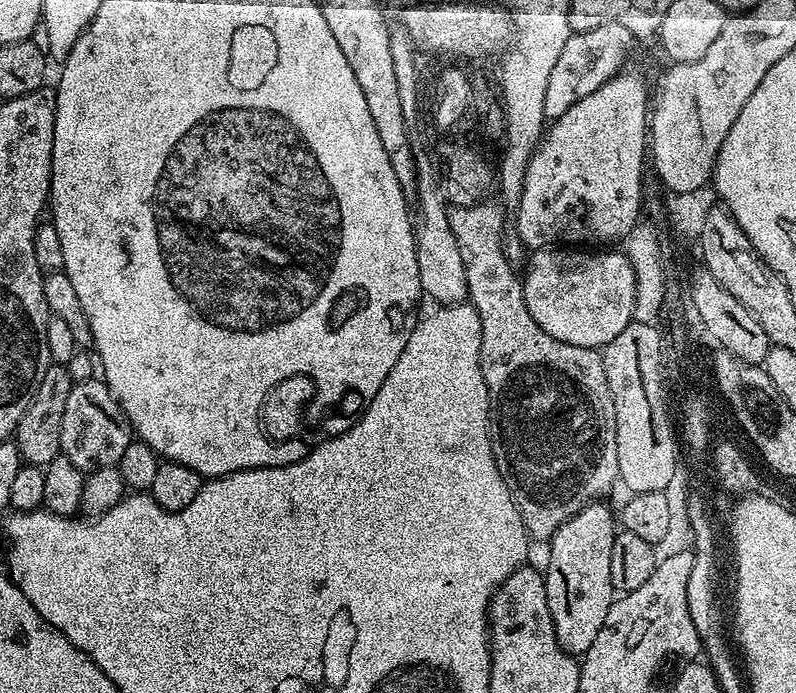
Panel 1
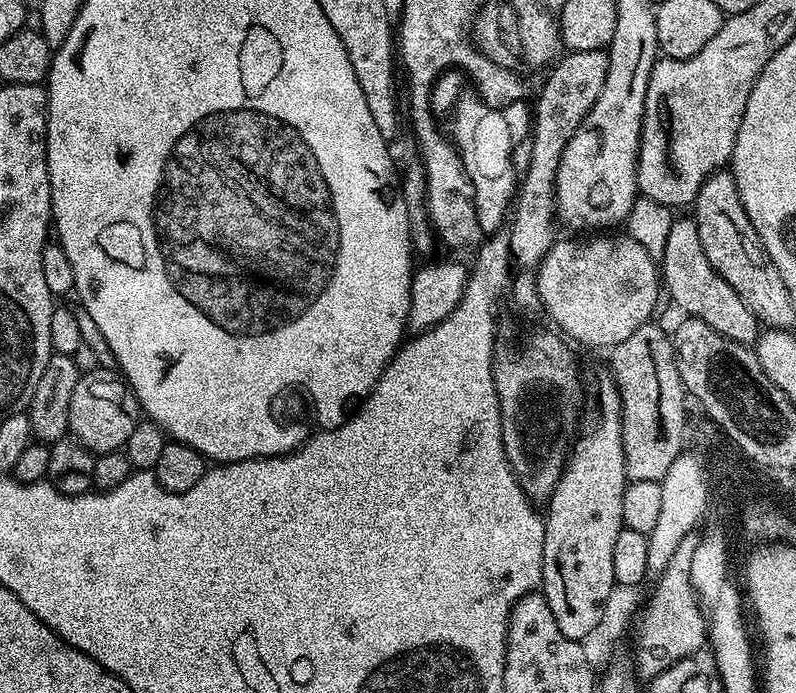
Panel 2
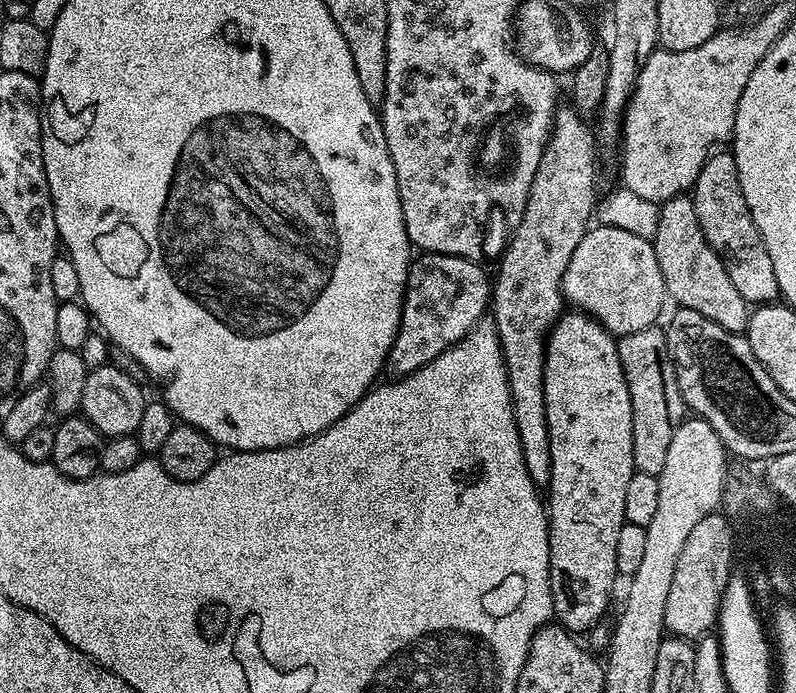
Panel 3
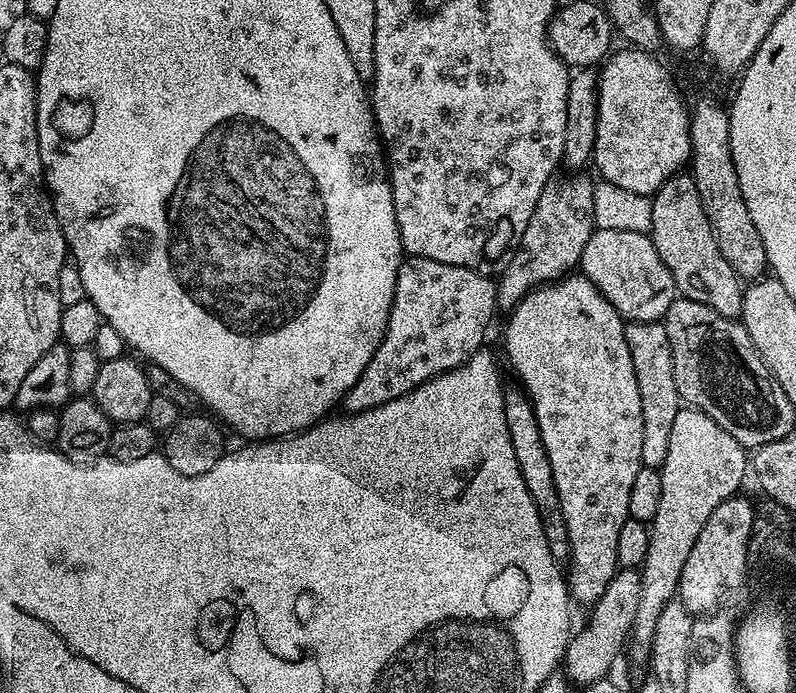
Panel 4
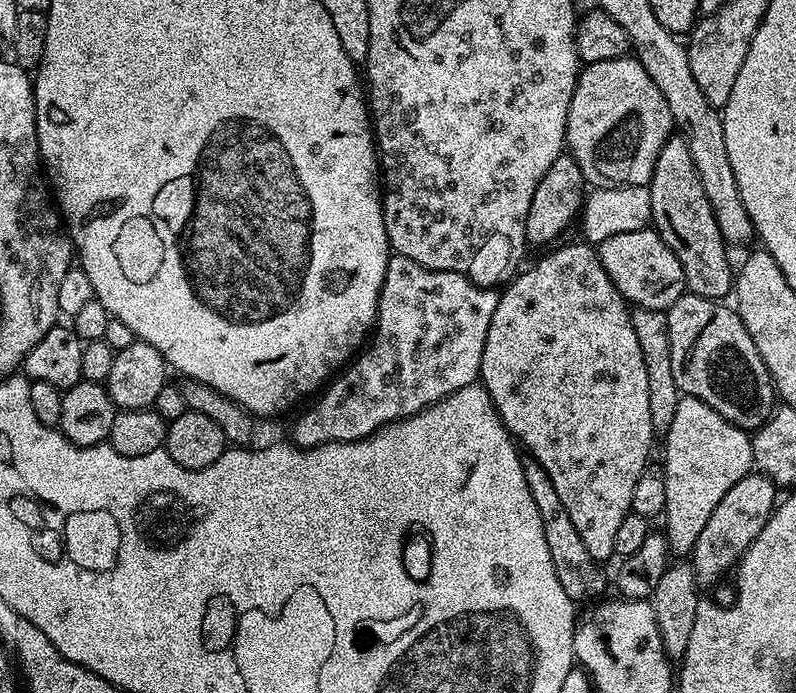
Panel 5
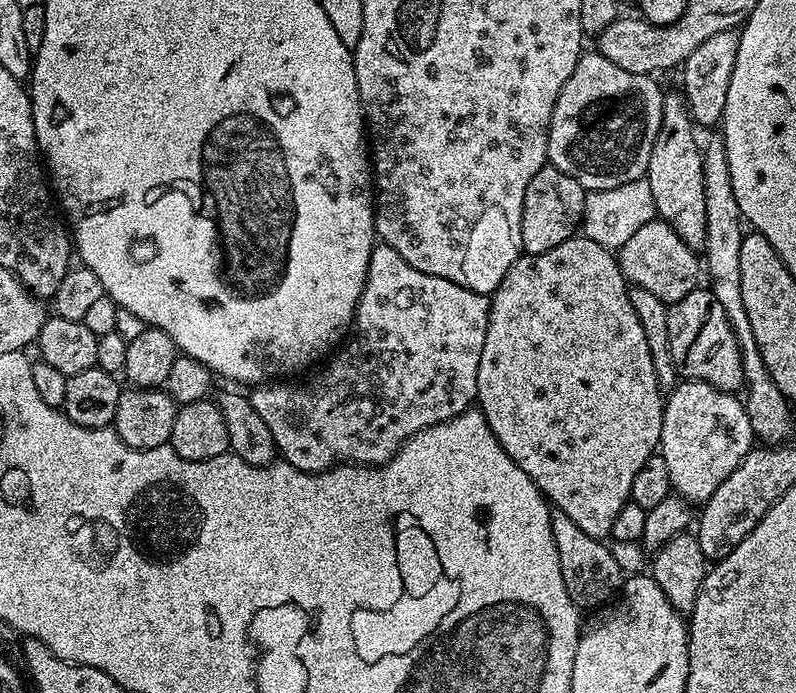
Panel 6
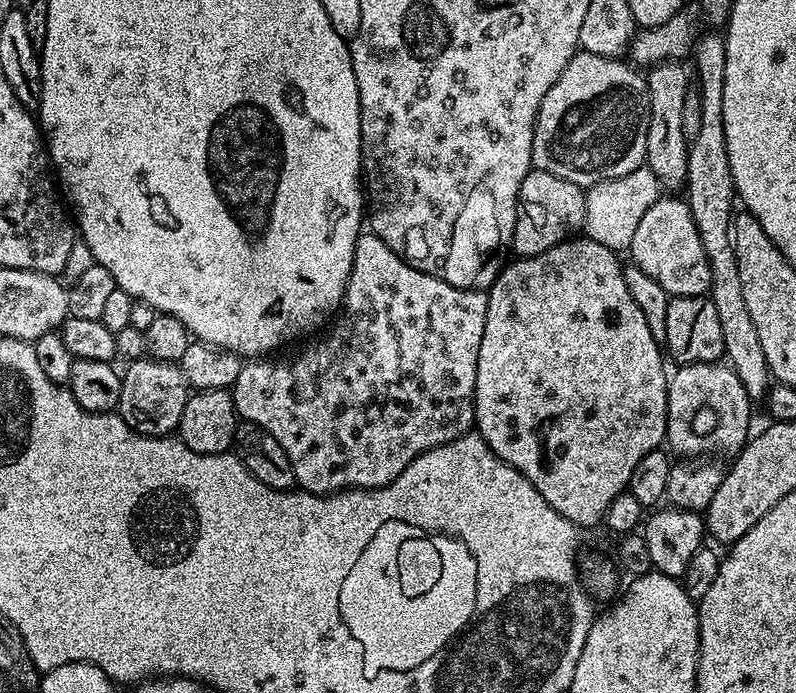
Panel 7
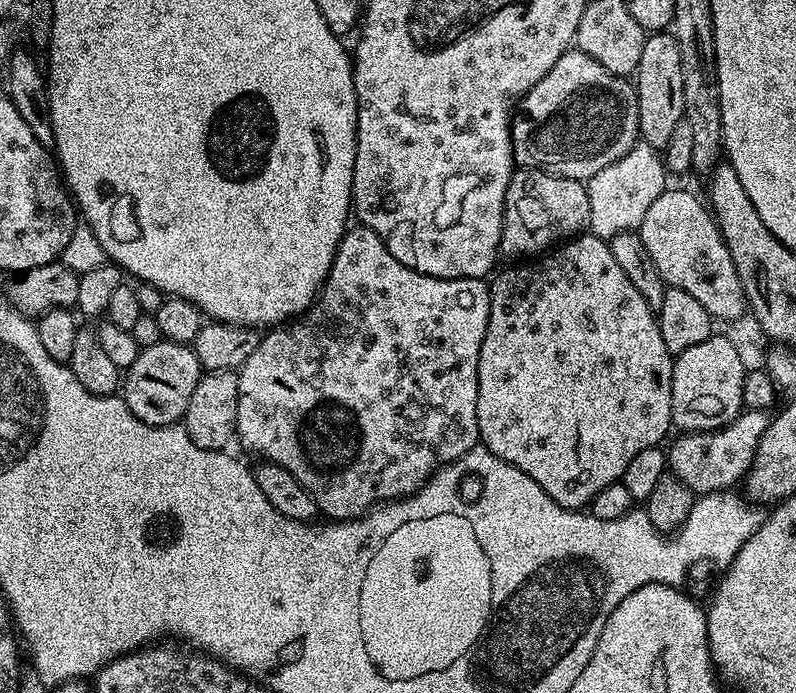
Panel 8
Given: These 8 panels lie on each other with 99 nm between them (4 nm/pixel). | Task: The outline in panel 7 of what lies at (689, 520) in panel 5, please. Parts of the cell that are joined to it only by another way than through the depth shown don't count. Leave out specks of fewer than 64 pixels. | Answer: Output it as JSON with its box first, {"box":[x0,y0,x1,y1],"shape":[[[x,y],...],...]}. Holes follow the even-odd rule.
{"box":[666,363,753,458],"shape":[[[727,363],[685,364],[671,373],[668,382],[668,434],[666,444],[673,453],[681,452],[684,458],[720,458],[723,452],[735,454],[748,443],[750,431],[748,423],[752,420],[753,401],[749,400],[738,374]]]}

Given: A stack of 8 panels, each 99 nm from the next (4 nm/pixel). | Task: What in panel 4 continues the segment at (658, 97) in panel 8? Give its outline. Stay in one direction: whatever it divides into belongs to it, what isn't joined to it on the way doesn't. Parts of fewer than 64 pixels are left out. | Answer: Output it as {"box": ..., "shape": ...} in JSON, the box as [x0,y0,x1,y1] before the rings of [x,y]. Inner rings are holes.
{"box":[650,174,744,316],"shape":[[[690,174],[672,176],[652,197],[650,235],[683,299],[702,302],[702,306],[710,306],[710,310],[718,310],[723,316],[740,316],[744,305],[742,281],[730,262],[722,258],[722,250],[718,250],[710,218],[702,210],[702,198],[698,198],[698,186]]]}

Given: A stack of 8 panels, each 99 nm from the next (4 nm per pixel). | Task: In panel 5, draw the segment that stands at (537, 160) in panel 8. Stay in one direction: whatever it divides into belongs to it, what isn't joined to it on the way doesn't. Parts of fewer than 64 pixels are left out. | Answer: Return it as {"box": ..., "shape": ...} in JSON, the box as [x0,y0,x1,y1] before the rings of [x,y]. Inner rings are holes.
{"box":[564,55,673,189],"shape":[[[626,55],[581,67],[576,89],[570,98],[564,143],[567,155],[574,158],[578,170],[582,170],[585,181],[593,189],[648,185],[658,162],[658,154],[673,132],[670,106],[666,106],[662,90],[654,86],[654,78],[646,74],[639,60]]]}

